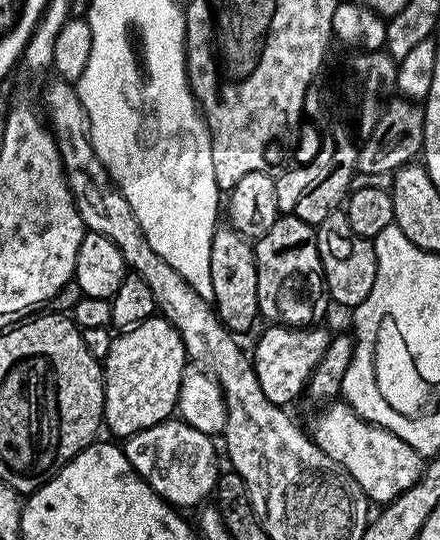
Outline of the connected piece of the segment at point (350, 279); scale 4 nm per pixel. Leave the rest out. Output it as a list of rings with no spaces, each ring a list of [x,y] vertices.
[[[338,209],[326,217],[315,229],[317,233],[317,252],[325,274],[325,289],[334,304],[346,309],[358,307],[367,301],[367,293],[375,285],[377,258],[373,248],[373,240],[365,239],[351,229],[351,221],[347,221],[344,210]]]

